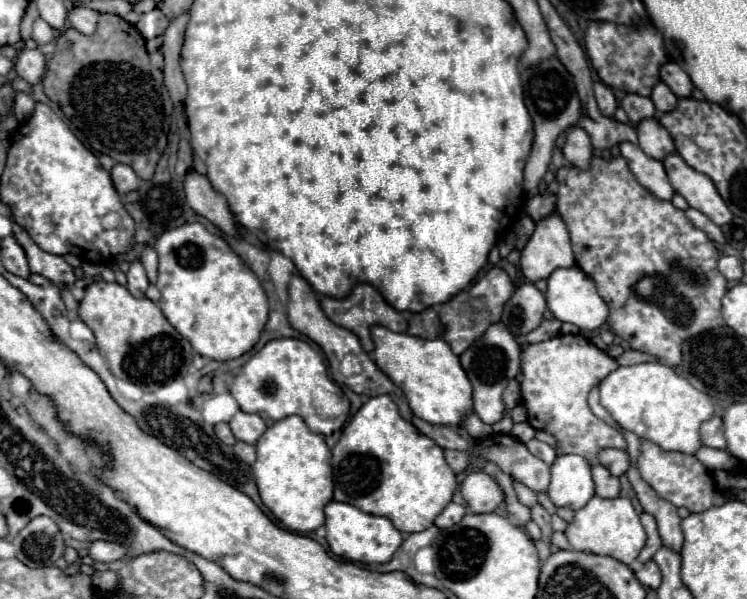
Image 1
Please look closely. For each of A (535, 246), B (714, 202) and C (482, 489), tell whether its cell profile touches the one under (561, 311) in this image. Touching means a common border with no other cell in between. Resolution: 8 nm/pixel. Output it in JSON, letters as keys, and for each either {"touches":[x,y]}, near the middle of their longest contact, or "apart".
{"A":{"touches":[559,267]},"B":"apart","C":"apart"}

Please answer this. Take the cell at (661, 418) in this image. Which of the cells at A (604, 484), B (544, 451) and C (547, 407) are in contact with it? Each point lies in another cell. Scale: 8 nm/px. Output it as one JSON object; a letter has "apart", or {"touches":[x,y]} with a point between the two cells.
{"A":"apart","B":"apart","C":{"touches":[607,375]}}

